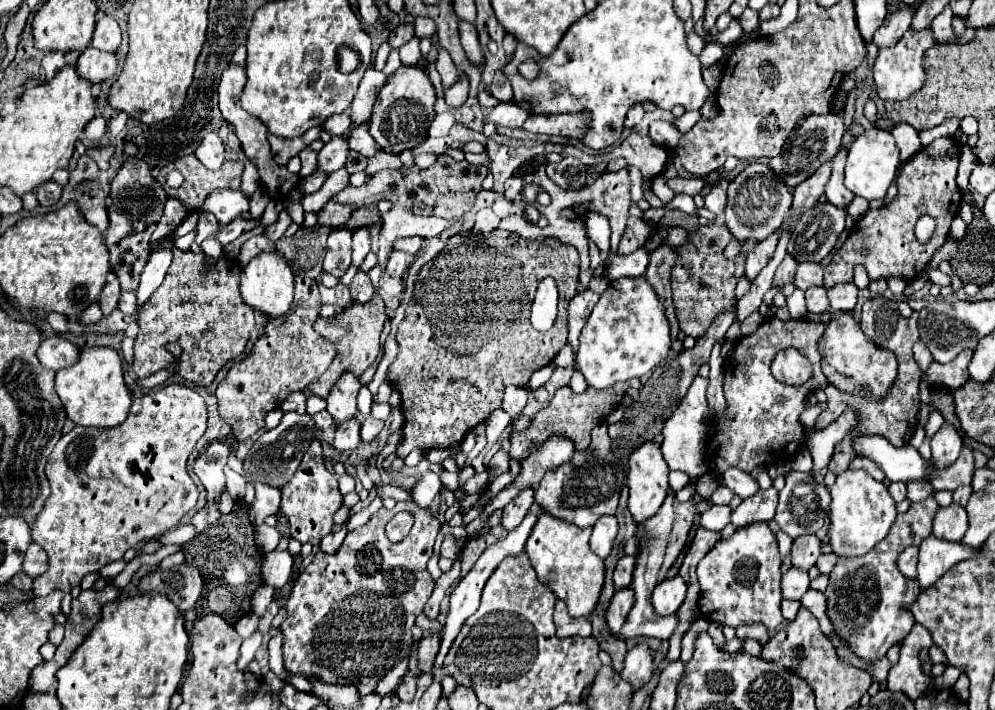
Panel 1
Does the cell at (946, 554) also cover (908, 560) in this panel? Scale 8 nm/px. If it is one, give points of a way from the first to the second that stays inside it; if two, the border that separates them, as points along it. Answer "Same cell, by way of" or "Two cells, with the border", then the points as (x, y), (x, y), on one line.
Two cells, with the border (915, 580), (915, 578), (917, 577), (919, 546)

